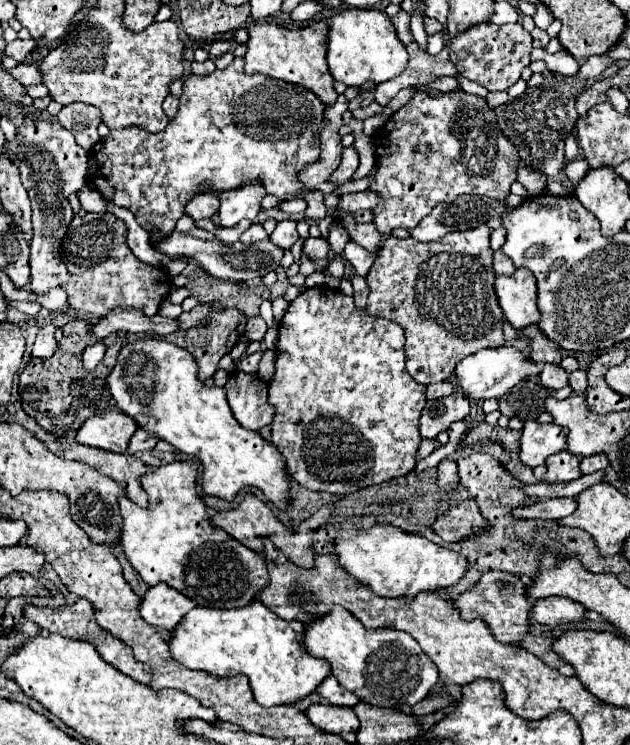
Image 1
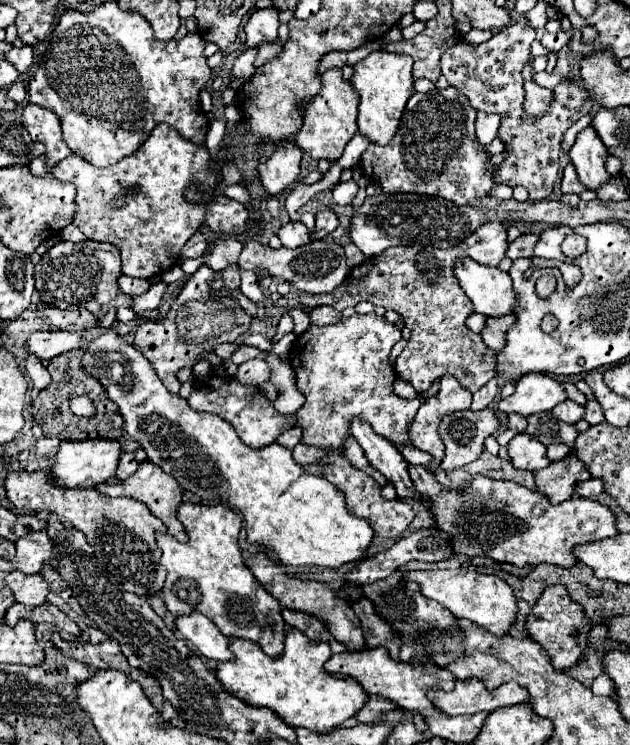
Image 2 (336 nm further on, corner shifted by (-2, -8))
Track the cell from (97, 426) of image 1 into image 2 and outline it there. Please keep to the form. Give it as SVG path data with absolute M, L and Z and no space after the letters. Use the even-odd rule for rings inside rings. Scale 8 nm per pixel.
M99 438L99 440L83 440L83 442L61 442L57 452L57 464L51 468L51 474L59 486L65 488L89 488L91 484L105 482L115 476L119 460L121 460L121 442Z

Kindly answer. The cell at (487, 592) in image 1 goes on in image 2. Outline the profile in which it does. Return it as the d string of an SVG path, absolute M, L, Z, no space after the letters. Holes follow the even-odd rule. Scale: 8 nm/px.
M563 584L547 586L541 592L539 600L535 602L535 606L531 608L531 612L525 620L525 628L529 632L529 638L539 642L539 646L551 658L551 666L557 670L571 668L579 662L579 658L587 646L587 632L591 626L593 626L593 622L583 614L583 608L579 608L579 604L575 604L569 598Z

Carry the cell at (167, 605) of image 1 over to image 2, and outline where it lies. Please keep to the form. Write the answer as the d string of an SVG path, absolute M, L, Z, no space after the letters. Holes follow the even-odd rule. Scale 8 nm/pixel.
M191 612L189 616L177 616L175 620L177 632L205 658L223 662L223 660L233 660L233 652L229 650L229 638L207 620L201 612Z

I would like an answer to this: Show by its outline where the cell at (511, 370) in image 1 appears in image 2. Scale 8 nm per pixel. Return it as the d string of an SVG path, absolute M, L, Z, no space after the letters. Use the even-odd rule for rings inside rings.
M531 372L515 382L515 394L497 402L497 410L503 414L517 412L521 416L531 416L535 412L553 410L563 400L567 400L567 394L557 380L547 374Z

